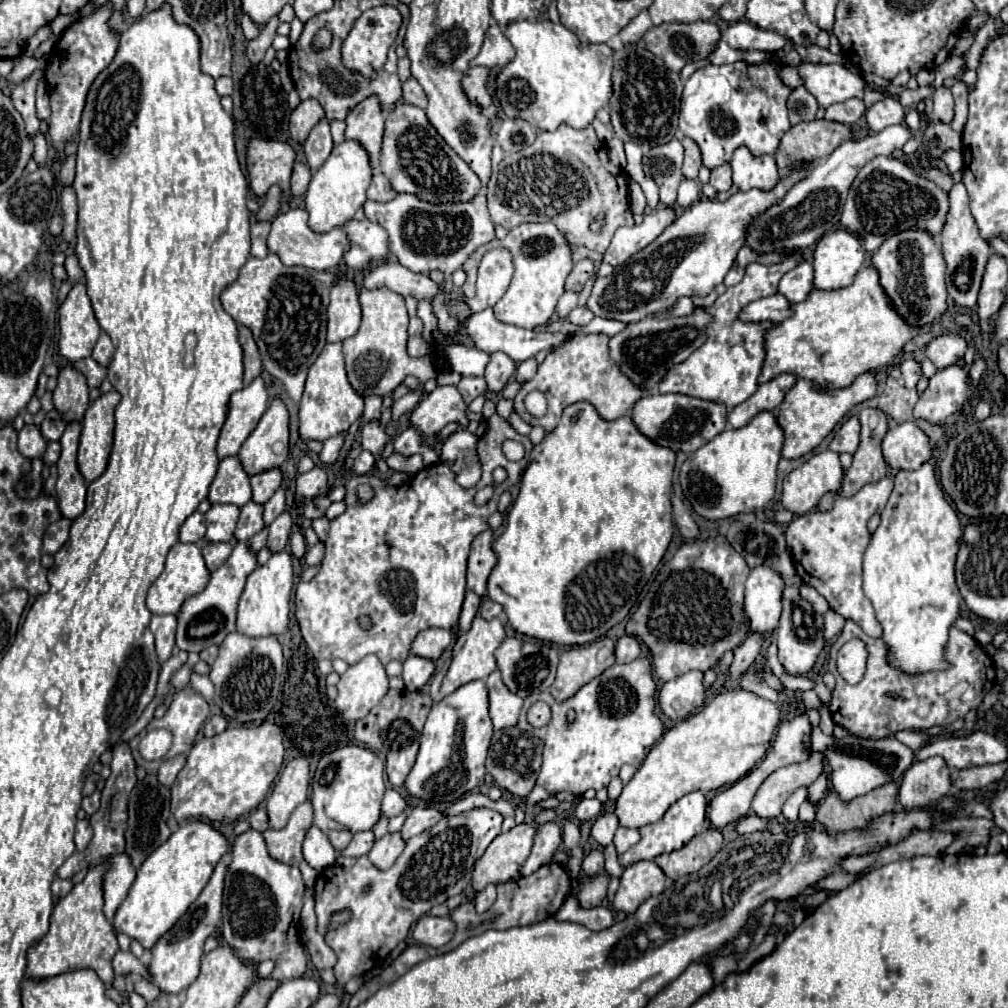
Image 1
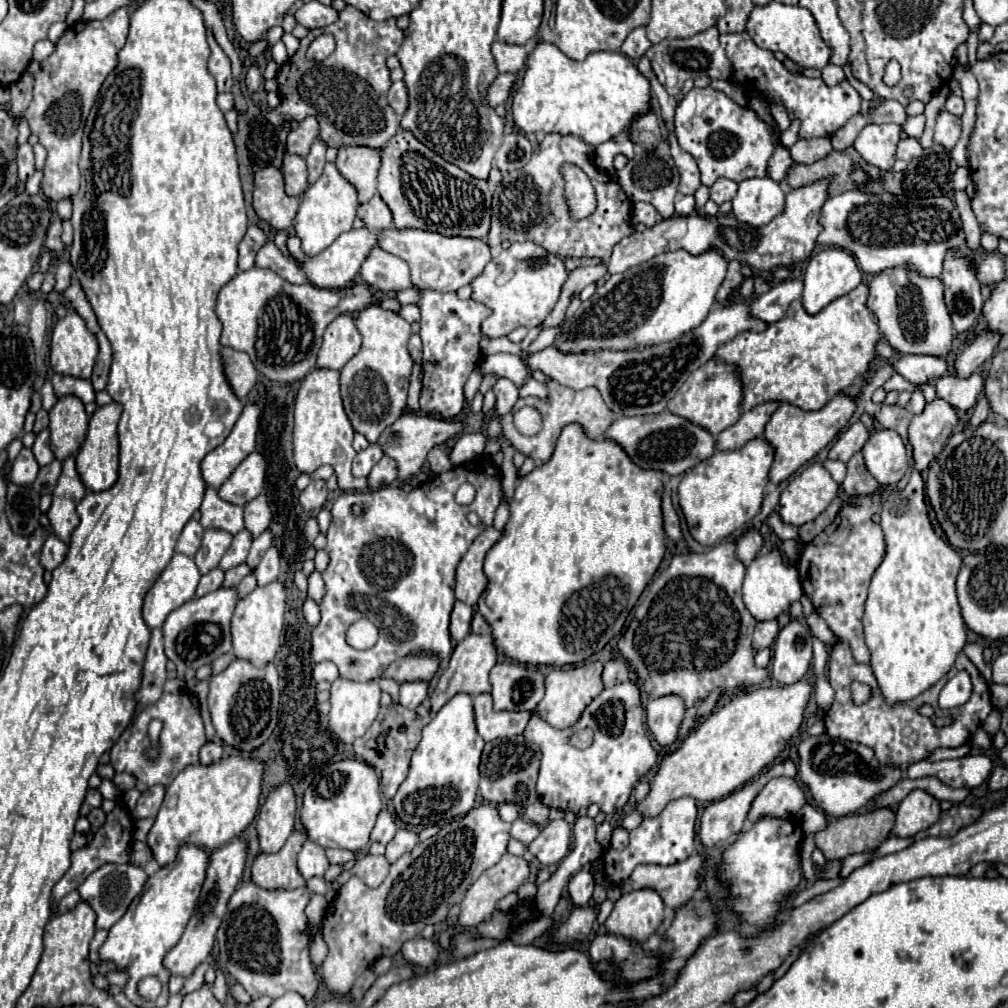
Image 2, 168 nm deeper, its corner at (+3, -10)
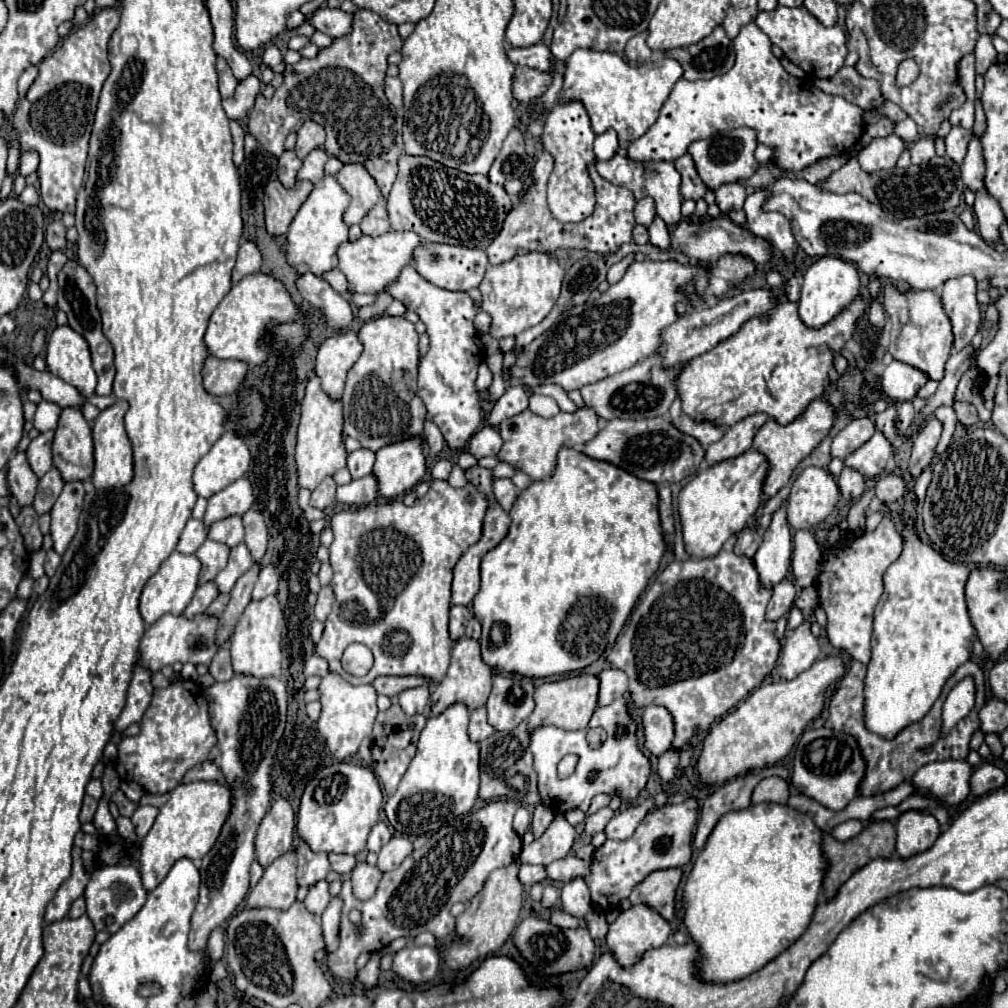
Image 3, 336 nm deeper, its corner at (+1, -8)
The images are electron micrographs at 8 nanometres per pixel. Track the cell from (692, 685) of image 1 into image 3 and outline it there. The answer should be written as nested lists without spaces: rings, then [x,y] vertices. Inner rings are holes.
[[[646,706],[642,714],[644,726],[644,746],[650,754],[660,756],[662,752],[670,750],[670,742],[674,738],[674,722],[670,712],[662,706]]]

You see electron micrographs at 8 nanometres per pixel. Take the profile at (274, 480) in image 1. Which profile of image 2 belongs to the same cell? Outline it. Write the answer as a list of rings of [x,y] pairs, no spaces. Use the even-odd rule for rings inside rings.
[[[260,494],[254,500],[246,502],[246,506],[244,506],[244,524],[252,532],[252,536],[258,536],[260,532],[264,532],[264,528],[268,528],[270,520],[272,520],[272,512],[270,512],[266,494]]]

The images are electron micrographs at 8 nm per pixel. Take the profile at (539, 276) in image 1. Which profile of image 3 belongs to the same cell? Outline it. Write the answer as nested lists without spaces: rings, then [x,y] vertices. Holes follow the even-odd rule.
[[[542,252],[518,254],[518,258],[504,262],[502,266],[488,268],[480,284],[480,292],[484,298],[482,310],[492,316],[492,326],[488,330],[490,336],[496,340],[504,336],[516,336],[542,322],[560,296],[562,278],[562,266]]]

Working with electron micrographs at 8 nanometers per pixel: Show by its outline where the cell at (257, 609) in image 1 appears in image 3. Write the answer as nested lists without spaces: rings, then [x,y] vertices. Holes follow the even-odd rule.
[[[276,596],[250,602],[246,606],[230,644],[234,674],[244,674],[244,676],[254,676],[254,678],[270,678],[270,676],[280,674],[280,664],[282,664],[280,626],[282,626],[282,610]]]

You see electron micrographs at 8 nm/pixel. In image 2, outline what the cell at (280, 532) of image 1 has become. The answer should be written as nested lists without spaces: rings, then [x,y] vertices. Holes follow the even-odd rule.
[[[270,546],[254,570],[258,584],[264,586],[264,584],[270,584],[272,580],[276,580],[278,568],[280,568],[280,552],[276,546]]]

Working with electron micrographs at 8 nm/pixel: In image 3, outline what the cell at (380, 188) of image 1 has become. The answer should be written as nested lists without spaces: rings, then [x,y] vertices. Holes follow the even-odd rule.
[[[378,202],[374,206],[374,210],[370,210],[370,214],[362,220],[360,228],[362,228],[362,234],[366,234],[366,236],[382,236],[382,234],[386,234],[390,230],[386,204]]]

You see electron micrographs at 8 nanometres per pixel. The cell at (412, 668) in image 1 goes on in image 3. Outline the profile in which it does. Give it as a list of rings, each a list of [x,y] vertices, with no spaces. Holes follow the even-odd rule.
[[[428,684],[404,690],[402,694],[398,694],[398,700],[400,700],[400,706],[406,714],[410,714],[410,716],[412,714],[424,714],[426,706],[428,706],[428,700],[430,700]]]

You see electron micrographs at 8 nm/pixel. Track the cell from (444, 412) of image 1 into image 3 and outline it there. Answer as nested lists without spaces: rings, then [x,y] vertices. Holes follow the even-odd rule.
[[[420,438],[390,444],[378,450],[372,474],[378,480],[378,498],[402,498],[426,476]]]

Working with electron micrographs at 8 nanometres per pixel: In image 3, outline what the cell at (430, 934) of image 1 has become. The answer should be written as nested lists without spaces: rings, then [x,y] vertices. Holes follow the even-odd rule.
[[[406,946],[394,954],[392,970],[406,982],[422,986],[432,982],[438,974],[440,956],[432,946]]]

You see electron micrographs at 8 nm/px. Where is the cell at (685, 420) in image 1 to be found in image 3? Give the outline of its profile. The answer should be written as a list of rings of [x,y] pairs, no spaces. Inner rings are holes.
[[[650,418],[650,420],[610,420],[600,432],[584,444],[582,452],[592,460],[610,462],[628,474],[652,482],[680,482],[686,476],[698,472],[700,462],[704,460],[704,448],[694,442],[694,438],[674,430],[668,418]]]

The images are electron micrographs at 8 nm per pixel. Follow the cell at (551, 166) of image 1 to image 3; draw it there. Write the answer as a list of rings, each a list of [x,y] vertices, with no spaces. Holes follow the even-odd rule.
[[[544,150],[534,164],[534,184],[520,198],[520,202],[516,202],[514,210],[510,210],[510,214],[506,216],[502,234],[486,250],[488,262],[492,266],[512,260],[518,254],[518,250],[536,250],[536,252],[554,254],[558,248],[584,248],[590,252],[608,254],[608,252],[618,252],[622,244],[632,242],[632,228],[636,226],[634,194],[626,186],[616,186],[616,184],[610,184],[604,178],[600,178],[594,164],[590,164],[590,170],[588,170],[588,174],[594,182],[594,188],[596,188],[594,212],[586,220],[576,222],[576,224],[562,224],[562,222],[554,220],[546,206],[546,184],[548,184],[552,166],[554,166],[554,160]]]

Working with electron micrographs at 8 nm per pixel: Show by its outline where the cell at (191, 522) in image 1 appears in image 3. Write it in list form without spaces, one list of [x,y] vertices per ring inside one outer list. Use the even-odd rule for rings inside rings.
[[[190,518],[182,536],[180,536],[180,540],[178,540],[176,550],[182,552],[182,554],[194,554],[202,546],[204,540],[206,540],[206,530],[202,526],[202,520]]]

